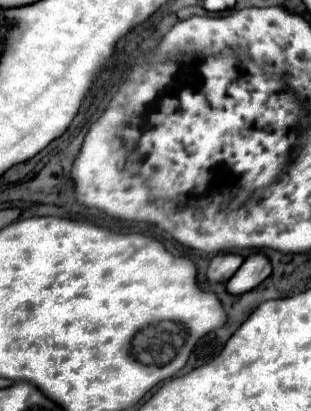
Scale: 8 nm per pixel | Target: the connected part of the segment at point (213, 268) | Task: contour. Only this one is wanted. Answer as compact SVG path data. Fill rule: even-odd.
M224 253L224 255L216 255L206 271L206 281L210 283L226 283L242 265L242 257L234 255L234 253Z

